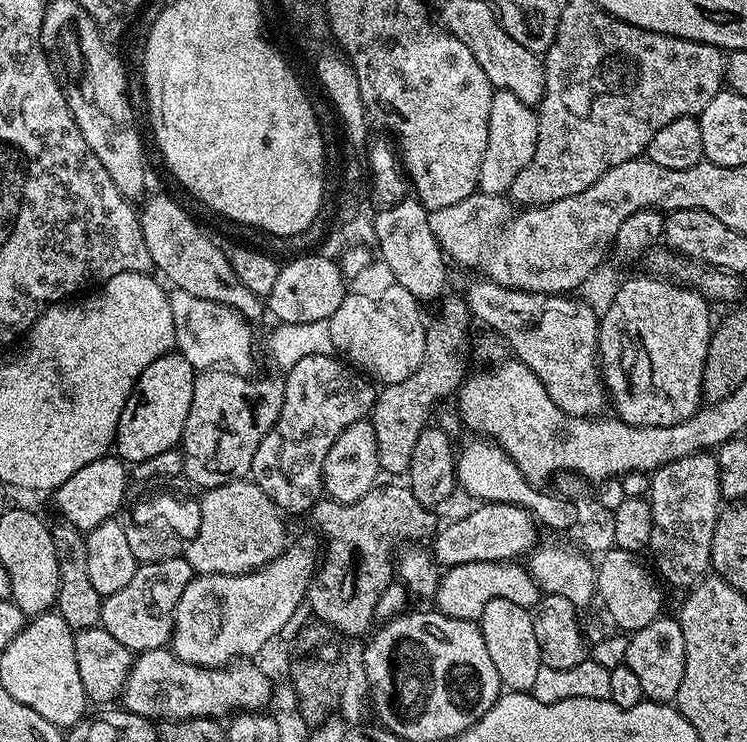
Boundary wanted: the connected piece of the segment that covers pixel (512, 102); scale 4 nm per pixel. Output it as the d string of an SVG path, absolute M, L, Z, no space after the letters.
M497 91L490 102L490 130L486 142L486 154L482 154L482 166L478 170L479 191L491 196L504 196L510 190L514 178L522 174L522 166L534 158L534 146L538 142L538 115L533 105L514 98L514 94Z

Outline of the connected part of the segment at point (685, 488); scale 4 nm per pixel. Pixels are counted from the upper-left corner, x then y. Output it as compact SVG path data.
M707 451L683 456L657 468L650 479L646 495L652 515L648 552L654 556L655 571L664 582L689 589L704 578L711 565L714 526L722 507L716 457Z

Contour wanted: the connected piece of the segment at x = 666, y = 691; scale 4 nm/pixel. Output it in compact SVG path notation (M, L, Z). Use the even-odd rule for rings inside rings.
M661 614L648 626L631 633L627 639L622 664L638 678L644 691L643 699L654 704L672 704L686 670L686 638L682 638L679 619L672 617L671 620L667 614Z

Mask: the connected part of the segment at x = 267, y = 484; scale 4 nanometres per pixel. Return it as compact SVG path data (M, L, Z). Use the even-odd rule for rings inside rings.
M335 355L302 358L298 366L287 369L283 381L285 398L282 400L281 413L255 451L250 479L275 502L281 513L308 514L324 491L324 463L326 454L330 454L330 446L334 446L338 434L342 434L346 426L365 419L371 413L378 392L375 387L372 389L374 384L371 379L365 378Z

